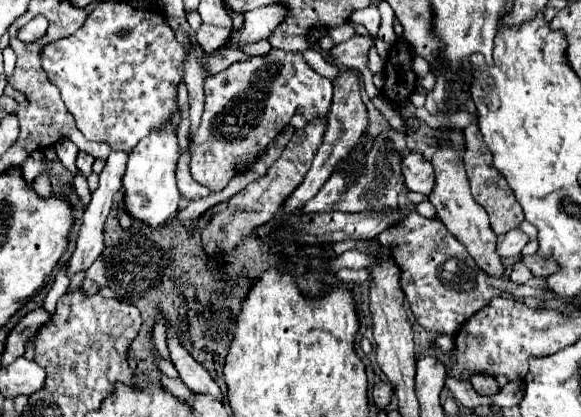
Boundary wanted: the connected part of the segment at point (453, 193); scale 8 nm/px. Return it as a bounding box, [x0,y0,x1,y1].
[428,128,504,278]

